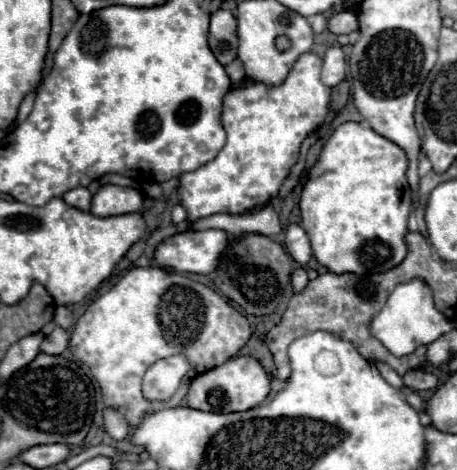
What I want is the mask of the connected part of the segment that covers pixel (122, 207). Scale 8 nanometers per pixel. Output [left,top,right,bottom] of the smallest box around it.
[91,186,145,216]

